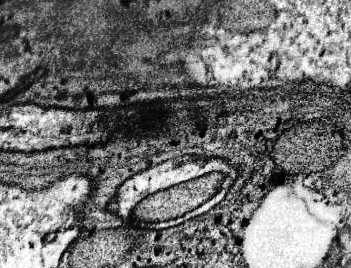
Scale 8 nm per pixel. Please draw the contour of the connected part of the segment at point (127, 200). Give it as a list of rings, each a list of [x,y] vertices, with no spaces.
[[[183,155],[183,157],[179,157],[179,159],[171,159],[171,161],[165,161],[165,163],[153,165],[153,167],[149,167],[149,169],[145,169],[145,171],[137,173],[137,175],[133,175],[131,179],[127,179],[127,181],[119,187],[119,191],[117,191],[117,201],[115,201],[115,203],[111,203],[111,205],[109,205],[109,209],[111,209],[111,211],[115,211],[117,215],[121,215],[123,219],[131,219],[133,209],[135,209],[135,207],[137,207],[137,205],[145,199],[145,197],[149,197],[149,195],[153,195],[153,193],[157,193],[157,191],[161,191],[161,189],[169,189],[169,187],[173,187],[173,185],[179,185],[179,183],[183,183],[183,181],[191,181],[191,179],[203,177],[203,175],[213,173],[213,171],[225,173],[225,175],[227,175],[227,179],[223,181],[223,185],[221,185],[221,189],[219,189],[219,193],[217,193],[215,197],[211,197],[211,199],[209,199],[209,201],[205,201],[201,207],[197,207],[197,209],[193,209],[193,211],[189,211],[189,213],[185,213],[185,215],[183,215],[183,219],[187,219],[187,221],[189,221],[189,219],[193,219],[193,217],[199,217],[199,215],[203,215],[203,213],[211,211],[213,207],[217,207],[217,205],[225,199],[225,195],[227,195],[227,191],[229,191],[229,187],[231,187],[231,179],[235,179],[235,177],[237,177],[239,167],[231,165],[227,159],[221,159],[221,157],[197,157],[197,155]]]

